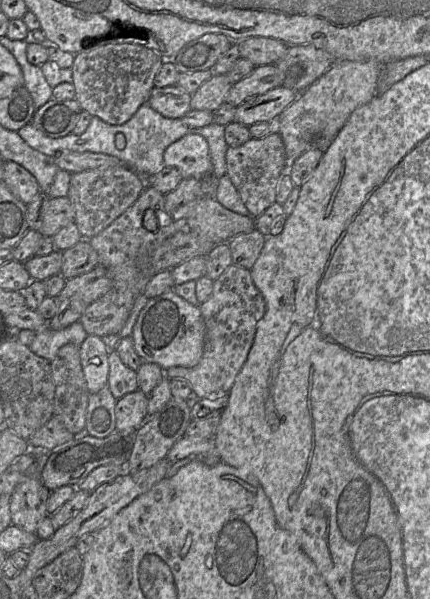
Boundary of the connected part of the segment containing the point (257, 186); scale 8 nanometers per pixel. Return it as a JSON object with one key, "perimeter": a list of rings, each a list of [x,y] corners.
{"perimeter":[[[273,132],[264,138],[251,138],[239,147],[229,147],[226,152],[226,175],[238,191],[244,205],[253,218],[259,217],[268,207],[276,202],[278,184],[284,173],[288,171],[283,139],[278,132]]]}

